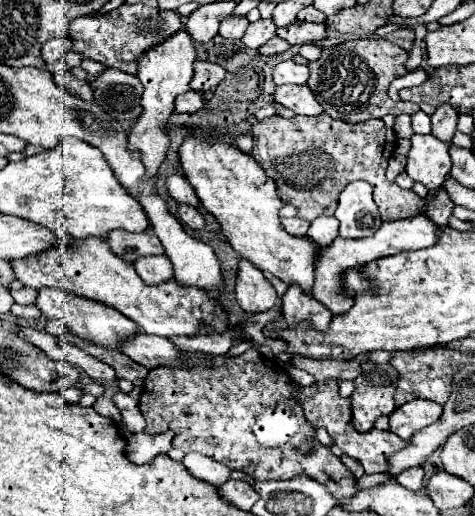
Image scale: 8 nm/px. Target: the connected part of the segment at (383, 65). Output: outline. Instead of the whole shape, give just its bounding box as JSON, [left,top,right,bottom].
[307,40,417,122]

